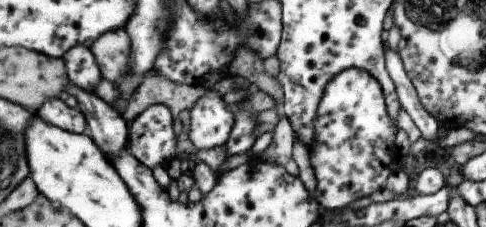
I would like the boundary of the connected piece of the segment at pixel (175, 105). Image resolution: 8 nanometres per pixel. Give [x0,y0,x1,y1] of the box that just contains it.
[122,75,206,124]

